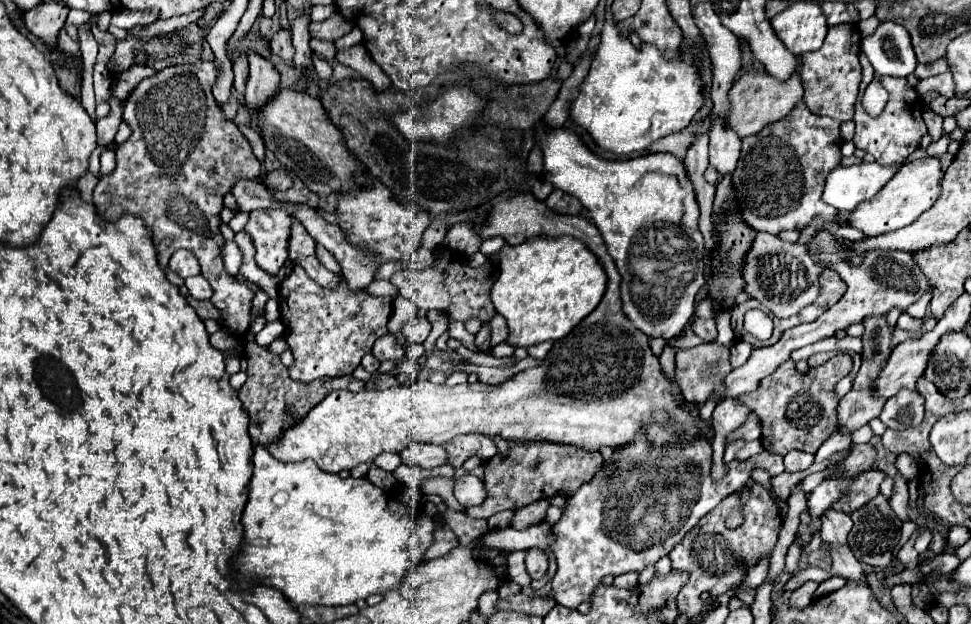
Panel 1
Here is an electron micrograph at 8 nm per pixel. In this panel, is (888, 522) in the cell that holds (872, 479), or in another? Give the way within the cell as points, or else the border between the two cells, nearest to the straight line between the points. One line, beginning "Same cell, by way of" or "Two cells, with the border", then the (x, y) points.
Two cells, with the border (851, 515), (852, 512), (861, 509), (861, 507), (868, 504), (868, 502), (873, 502), (874, 498), (877, 498), (881, 494)

